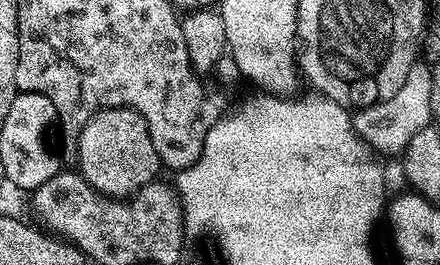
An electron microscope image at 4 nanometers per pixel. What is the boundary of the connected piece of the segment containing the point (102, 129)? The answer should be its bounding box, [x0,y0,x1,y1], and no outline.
[75,106,161,199]

